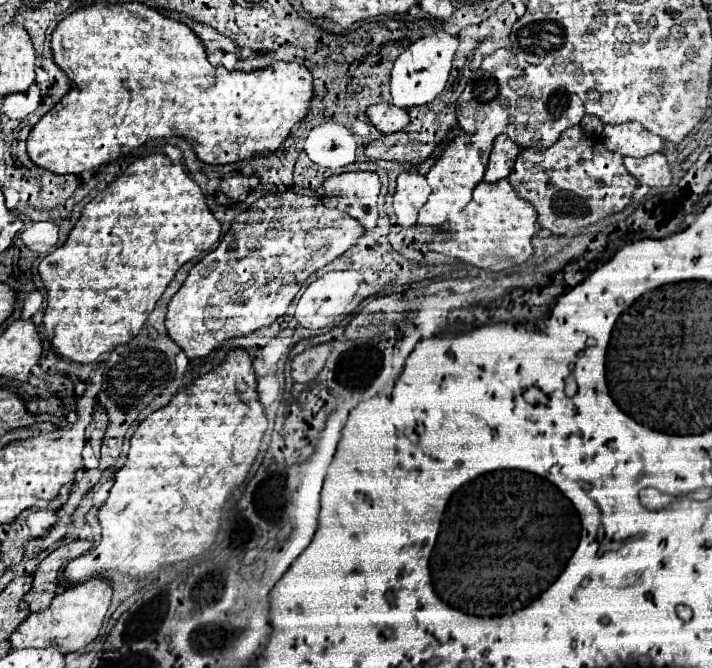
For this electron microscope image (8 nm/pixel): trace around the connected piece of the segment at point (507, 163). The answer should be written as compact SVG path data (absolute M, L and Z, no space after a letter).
M499 135L493 143L489 165L485 171L485 181L495 183L499 179L505 179L513 169L517 155L519 155L519 147L507 135Z

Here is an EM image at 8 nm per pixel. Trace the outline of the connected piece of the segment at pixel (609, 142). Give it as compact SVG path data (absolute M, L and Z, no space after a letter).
M623 123L623 125L605 125L603 143L609 151L631 155L631 157L647 157L663 149L661 137L649 133L639 123Z

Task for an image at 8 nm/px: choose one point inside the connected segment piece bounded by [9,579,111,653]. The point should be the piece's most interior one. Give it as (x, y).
(74, 619)

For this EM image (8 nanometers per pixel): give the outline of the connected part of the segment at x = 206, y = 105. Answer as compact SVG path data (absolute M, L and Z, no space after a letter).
M97 3L97 5L91 5L91 7L85 7L85 9L79 9L71 15L67 15L53 31L53 37L51 37L51 49L53 49L53 59L55 63L67 73L69 81L71 81L71 91L49 111L45 113L39 123L31 129L29 133L29 139L27 139L27 153L31 157L31 161L37 165L37 167L43 167L47 171L53 171L53 173L73 173L73 175L79 175L81 171L85 169L95 169L103 163L111 163L111 161L117 161L119 157L125 157L129 155L133 149L141 147L143 143L151 141L151 139L159 139L159 137L185 137L197 157L203 161L203 163L209 163L209 165L227 165L227 163L237 163L237 161L245 161L245 159L251 159L255 155L261 155L261 153L273 153L289 135L289 131L293 129L295 123L299 123L307 113L309 113L309 107L311 107L311 99L313 99L313 75L307 71L307 67L299 65L299 63L283 63L283 61L277 61L265 69L257 69L257 71L251 71L251 73L243 73L243 71L227 71L225 67L213 67L207 59L207 51L205 51L205 45L203 41L183 23L175 21L175 19L167 19L163 17L159 11L147 7L147 5L141 5L141 3L123 3L123 5L107 5L107 3Z

